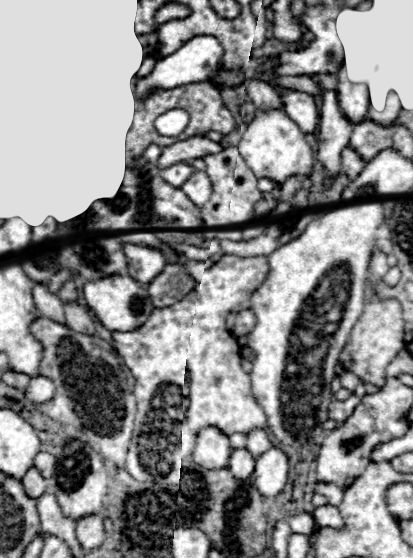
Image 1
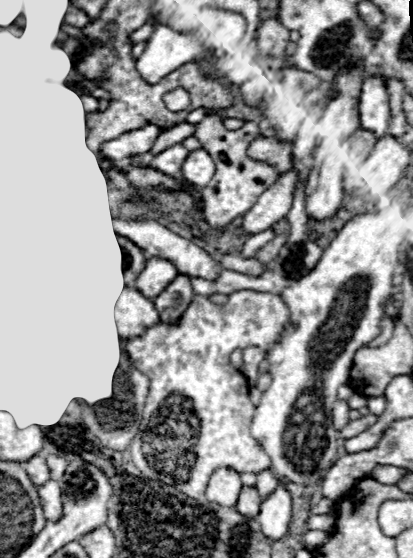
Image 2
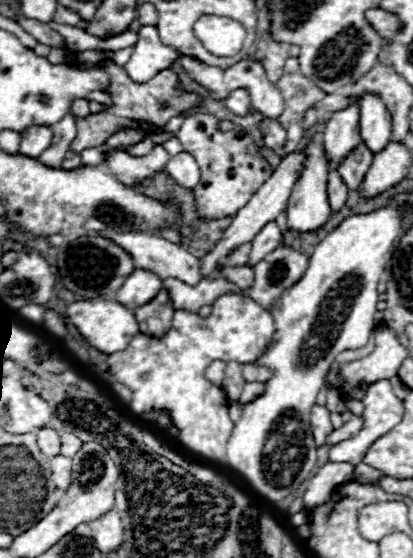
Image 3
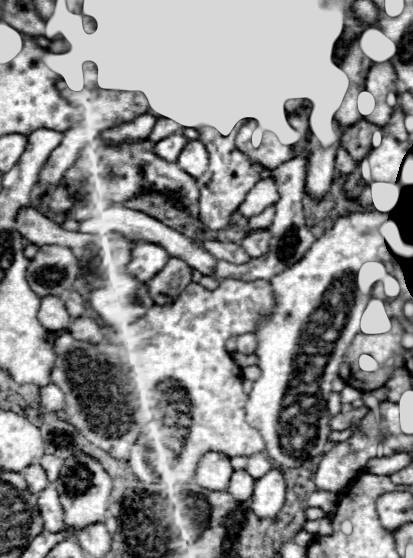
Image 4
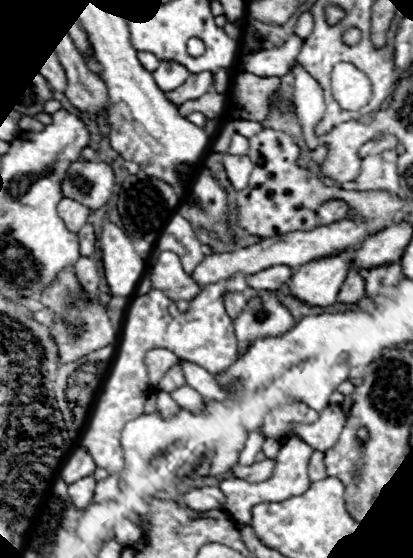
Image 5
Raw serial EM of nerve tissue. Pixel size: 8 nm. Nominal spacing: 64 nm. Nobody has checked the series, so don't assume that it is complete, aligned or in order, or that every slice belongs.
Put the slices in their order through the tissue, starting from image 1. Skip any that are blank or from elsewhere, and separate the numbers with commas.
1, 4, 2, 3, 5

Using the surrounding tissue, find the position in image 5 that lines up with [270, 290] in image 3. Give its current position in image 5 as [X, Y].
[249, 323]

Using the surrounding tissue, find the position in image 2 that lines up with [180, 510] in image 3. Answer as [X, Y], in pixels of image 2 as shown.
[172, 528]

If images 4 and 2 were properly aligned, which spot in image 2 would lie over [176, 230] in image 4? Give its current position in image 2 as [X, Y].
[182, 240]

